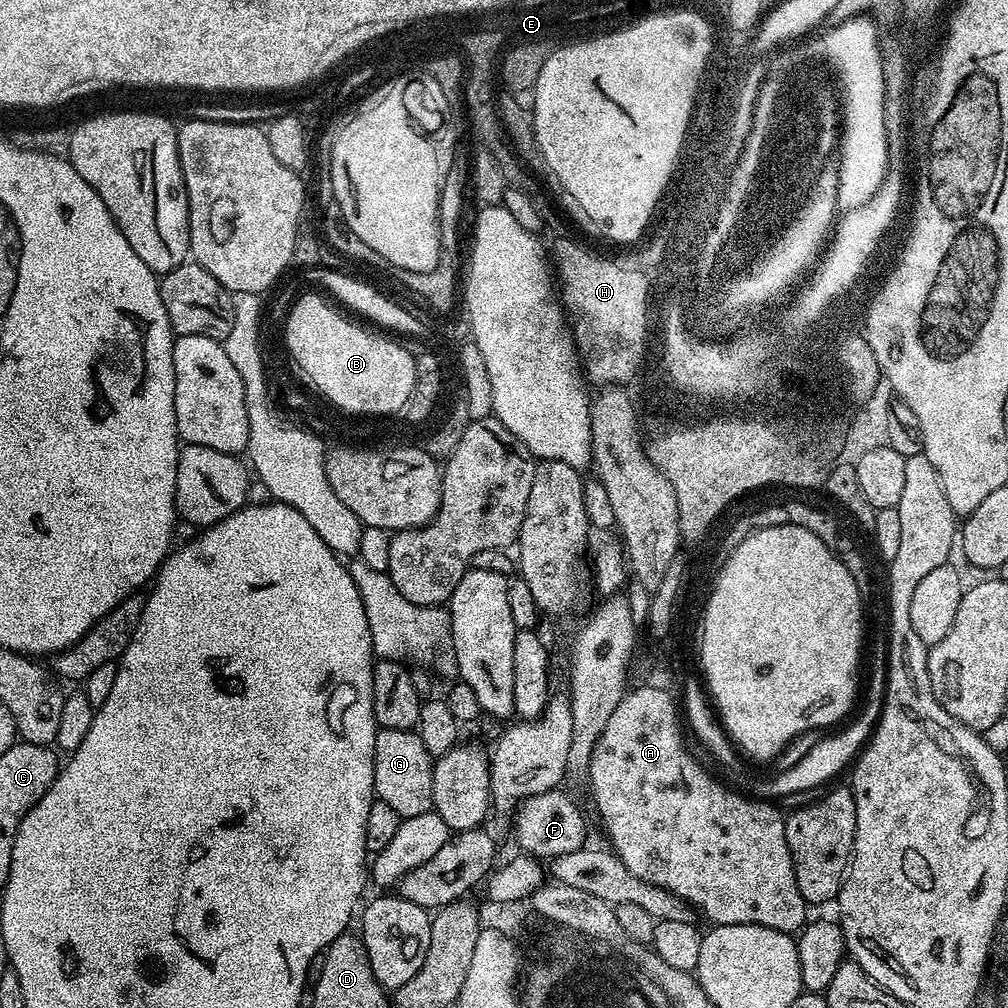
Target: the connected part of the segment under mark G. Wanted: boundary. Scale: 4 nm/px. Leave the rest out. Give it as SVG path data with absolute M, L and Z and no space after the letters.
M380 728L374 746L374 796L398 810L401 818L433 811L432 766L434 758L422 746L422 738L411 728Z

